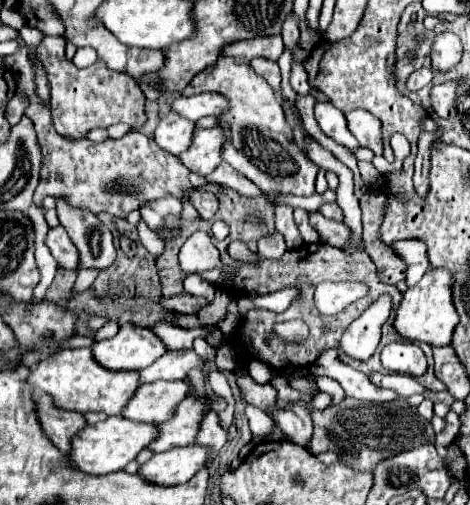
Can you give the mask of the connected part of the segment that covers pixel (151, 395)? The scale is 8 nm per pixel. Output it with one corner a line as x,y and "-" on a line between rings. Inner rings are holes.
186,380
142,384
140,390
136,390
132,402
128,402
124,418
132,418
136,422
162,424
174,416
178,404
188,398
190,392
192,388

